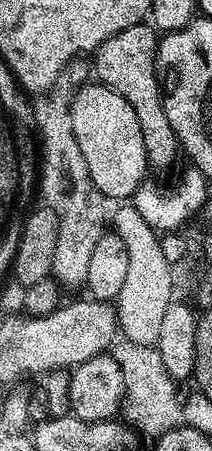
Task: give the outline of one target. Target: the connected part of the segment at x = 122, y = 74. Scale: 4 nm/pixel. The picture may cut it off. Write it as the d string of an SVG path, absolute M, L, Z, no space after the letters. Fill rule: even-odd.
M140 24L109 36L93 52L94 77L102 85L117 92L117 96L125 96L125 100L129 100L137 121L141 123L147 161L152 165L165 164L173 154L180 153L179 141L173 127L169 125L169 116L165 116L163 91L159 89L159 74L155 70L156 45L156 31L150 25Z

